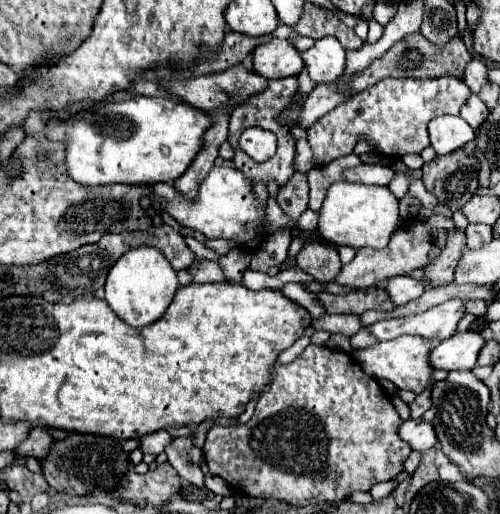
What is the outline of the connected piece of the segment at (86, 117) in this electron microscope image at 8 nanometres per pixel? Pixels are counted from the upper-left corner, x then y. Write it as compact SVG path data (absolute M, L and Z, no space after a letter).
M139 95L121 103L101 103L81 111L79 119L69 123L65 165L81 185L169 183L189 169L211 125L209 113L165 97Z

